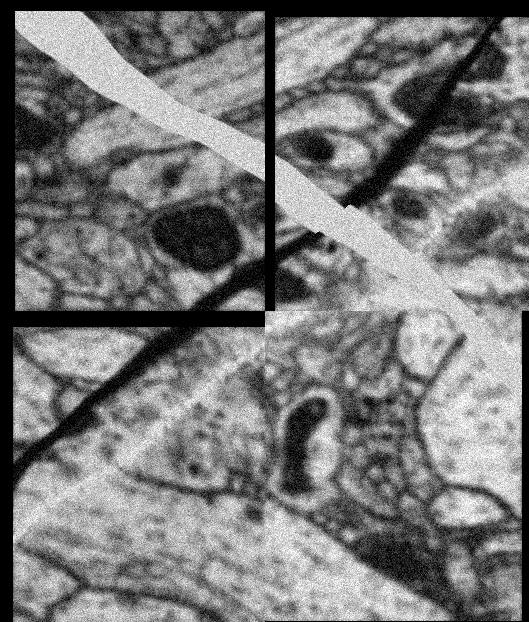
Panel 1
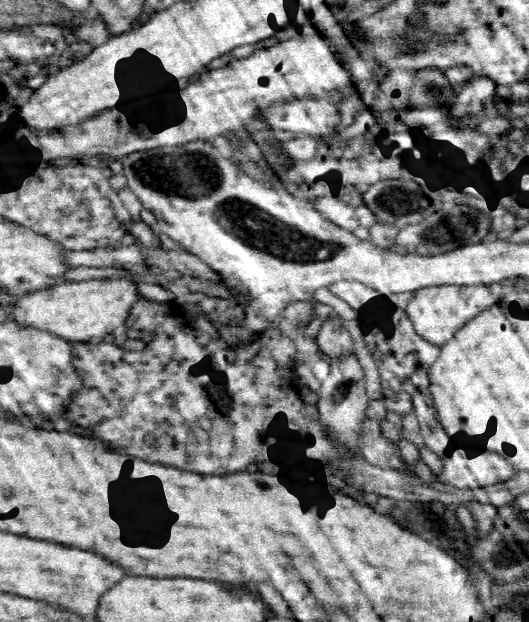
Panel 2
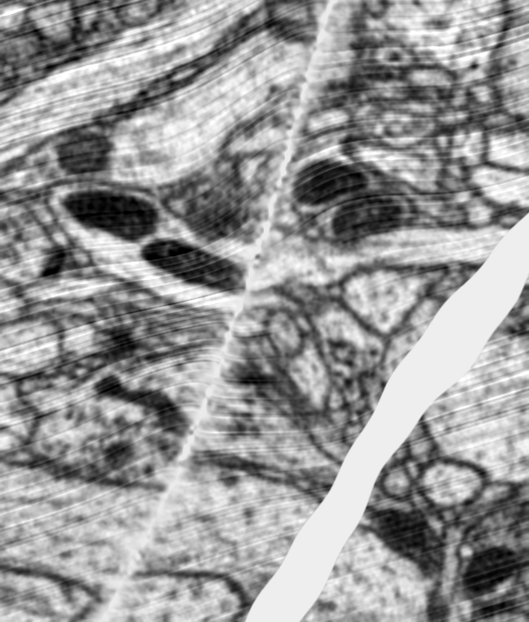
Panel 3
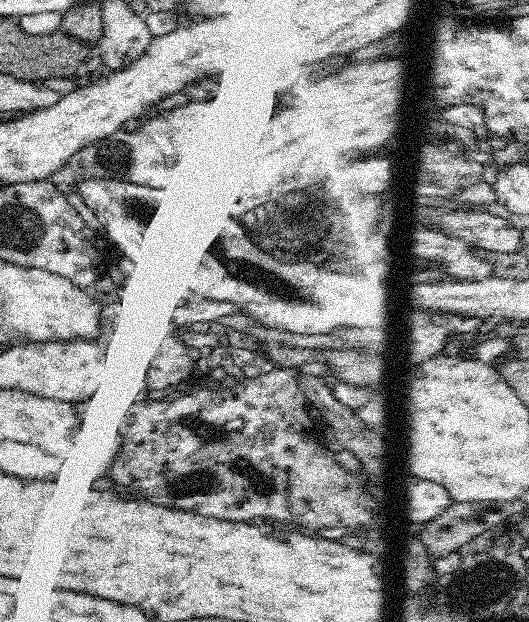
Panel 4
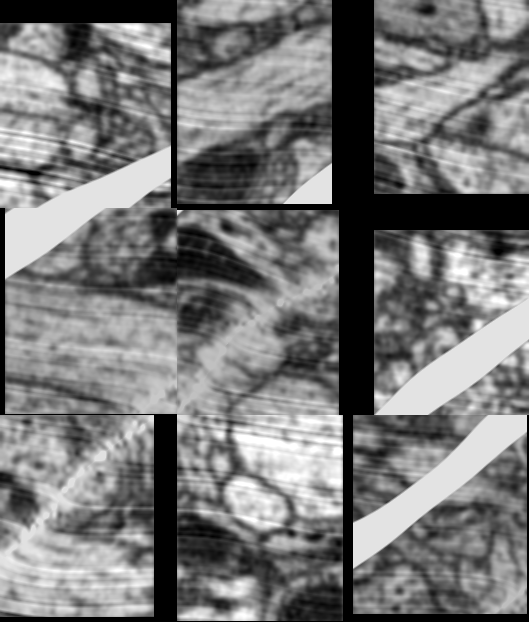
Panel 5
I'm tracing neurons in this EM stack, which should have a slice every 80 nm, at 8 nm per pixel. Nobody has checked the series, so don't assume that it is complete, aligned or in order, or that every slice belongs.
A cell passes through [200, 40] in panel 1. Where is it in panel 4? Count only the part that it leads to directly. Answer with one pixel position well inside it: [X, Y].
[86, 22]

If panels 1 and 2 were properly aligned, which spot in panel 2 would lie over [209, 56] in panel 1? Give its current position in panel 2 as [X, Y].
[148, 28]

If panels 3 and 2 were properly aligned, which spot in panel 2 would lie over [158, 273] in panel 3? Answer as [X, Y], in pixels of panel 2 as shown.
[217, 233]

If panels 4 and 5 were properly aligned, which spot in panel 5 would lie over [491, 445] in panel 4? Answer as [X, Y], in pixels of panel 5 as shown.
[337, 453]

